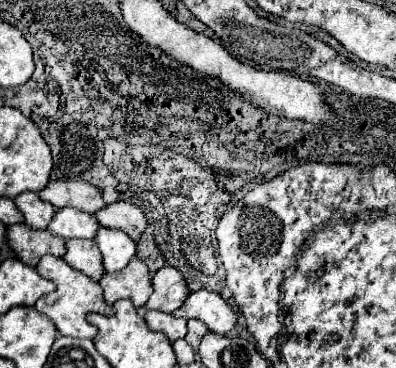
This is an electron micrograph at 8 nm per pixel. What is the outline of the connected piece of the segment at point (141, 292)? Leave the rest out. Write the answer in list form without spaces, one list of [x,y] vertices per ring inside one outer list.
[[[132,258],[120,272],[104,274],[100,286],[104,288],[104,300],[108,304],[130,298],[136,308],[142,308],[152,294],[152,274],[142,260]]]

